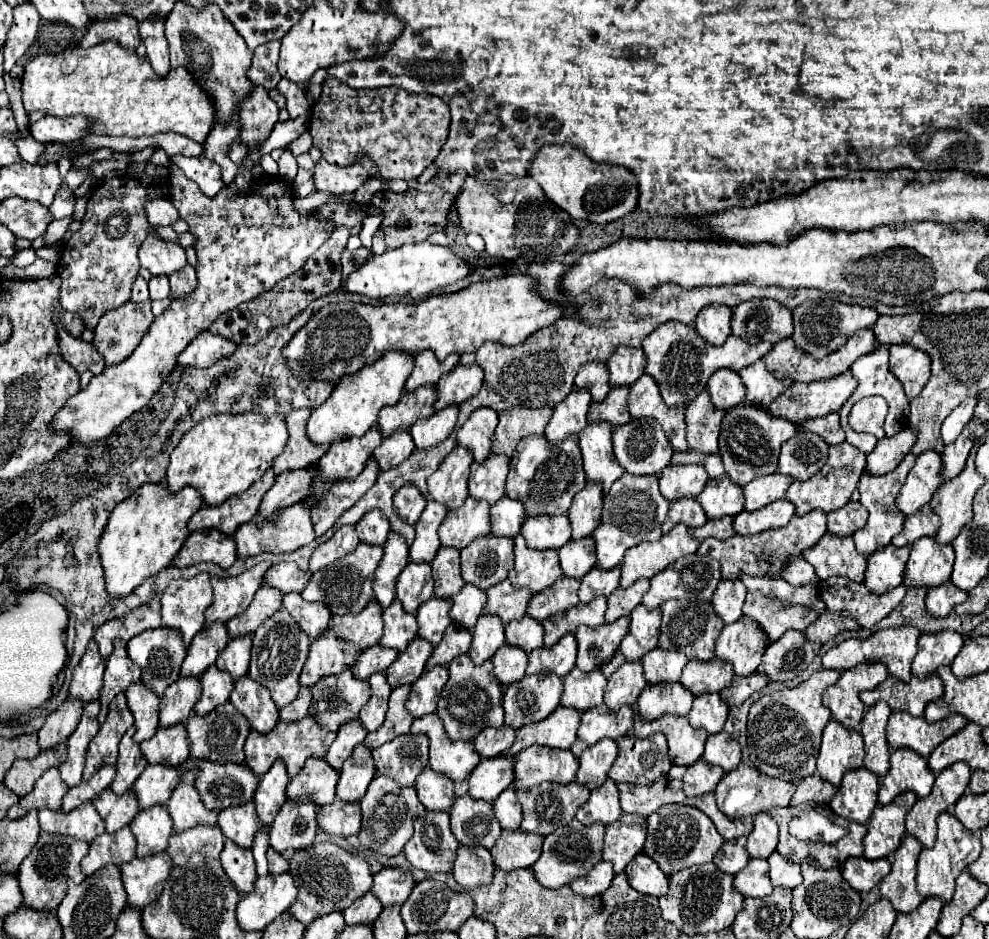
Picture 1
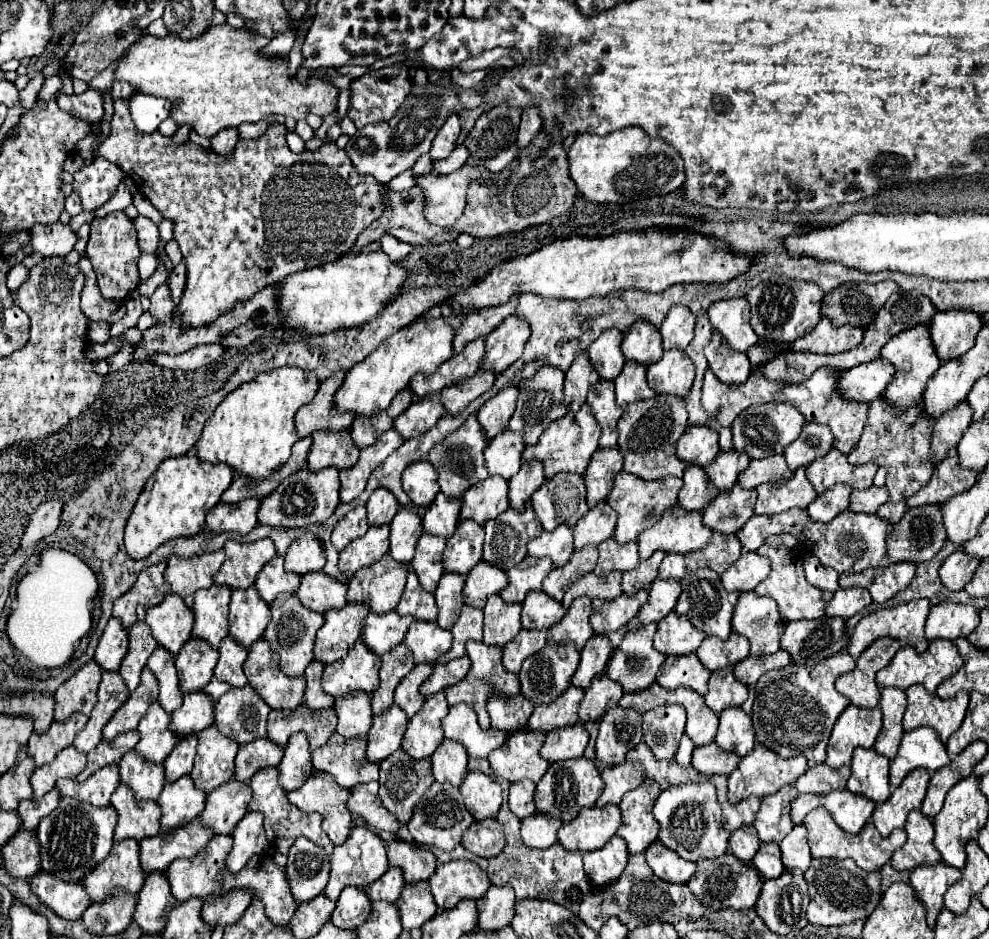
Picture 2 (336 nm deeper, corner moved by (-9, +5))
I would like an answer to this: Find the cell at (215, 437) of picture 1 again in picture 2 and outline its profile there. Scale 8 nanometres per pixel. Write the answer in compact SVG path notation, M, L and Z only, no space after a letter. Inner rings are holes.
M300 367L272 369L240 385L226 395L206 421L202 437L196 443L200 461L226 463L234 471L252 479L270 477L288 461L292 445L300 439L294 427L294 415L304 403L314 399L318 385L320 381L316 373Z

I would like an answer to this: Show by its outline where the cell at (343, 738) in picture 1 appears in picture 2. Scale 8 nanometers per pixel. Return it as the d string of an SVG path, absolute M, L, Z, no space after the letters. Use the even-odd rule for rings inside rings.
M364 691L348 693L336 699L336 715L338 727L336 733L342 737L366 737L372 725L372 709L370 709L370 695Z

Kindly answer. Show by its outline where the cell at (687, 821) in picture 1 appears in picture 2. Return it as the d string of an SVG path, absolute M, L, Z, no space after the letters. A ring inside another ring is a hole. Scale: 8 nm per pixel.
M710 781L674 785L662 791L654 805L654 817L660 823L660 841L674 849L682 859L716 859L728 849L730 833L722 827L722 809L716 799L716 787Z

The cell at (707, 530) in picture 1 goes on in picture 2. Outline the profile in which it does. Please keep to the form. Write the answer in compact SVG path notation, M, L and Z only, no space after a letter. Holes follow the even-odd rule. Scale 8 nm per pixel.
M736 483L732 489L722 491L712 503L704 507L704 525L720 533L738 533L754 515L754 509L750 509L754 503L756 489L746 491Z

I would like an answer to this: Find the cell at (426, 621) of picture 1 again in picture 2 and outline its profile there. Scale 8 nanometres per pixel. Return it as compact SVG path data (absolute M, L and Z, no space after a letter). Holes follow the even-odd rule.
M444 573L436 587L436 593L434 593L436 605L438 605L436 623L442 629L452 629L460 615L460 609L464 605L462 587L464 587L464 577L456 577L456 573Z

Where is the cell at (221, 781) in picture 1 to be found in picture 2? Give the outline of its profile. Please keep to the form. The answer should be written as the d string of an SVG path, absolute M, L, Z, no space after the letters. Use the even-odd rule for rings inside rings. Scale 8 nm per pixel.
M266 737L252 743L240 745L236 753L236 779L248 783L252 775L262 767L276 767L284 755L284 749L276 743L270 743Z

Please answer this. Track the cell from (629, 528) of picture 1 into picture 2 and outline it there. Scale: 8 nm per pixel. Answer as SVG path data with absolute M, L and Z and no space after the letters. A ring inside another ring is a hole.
M620 471L614 479L612 491L608 493L606 503L618 513L618 523L616 523L616 535L614 539L620 545L626 545L630 541L636 541L638 535L652 527L666 509L672 509L672 505L676 505L676 497L678 491L682 487L682 479L676 477L664 477L660 481L644 481L642 477L632 477L630 473Z

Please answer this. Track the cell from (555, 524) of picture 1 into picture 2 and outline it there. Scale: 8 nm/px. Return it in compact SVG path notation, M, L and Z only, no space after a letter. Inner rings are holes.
M558 473L546 479L532 495L532 509L546 531L558 525L574 527L588 513L584 477L576 473Z

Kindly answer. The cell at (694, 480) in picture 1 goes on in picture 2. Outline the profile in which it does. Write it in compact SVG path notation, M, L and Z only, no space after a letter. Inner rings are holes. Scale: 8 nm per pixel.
M690 425L680 441L676 441L676 455L688 465L704 467L718 451L718 433L706 425Z

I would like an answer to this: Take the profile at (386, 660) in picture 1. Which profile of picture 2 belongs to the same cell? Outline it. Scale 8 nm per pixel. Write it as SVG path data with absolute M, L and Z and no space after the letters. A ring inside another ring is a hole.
M396 611L390 613L370 613L366 617L366 625L362 631L362 641L368 645L370 651L376 655L384 655L396 645L404 641L404 635L408 631L408 625L412 623L412 617L400 617Z

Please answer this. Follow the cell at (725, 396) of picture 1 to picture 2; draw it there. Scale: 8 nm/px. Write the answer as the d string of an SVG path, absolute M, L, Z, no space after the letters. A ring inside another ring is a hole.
M714 331L710 343L704 347L704 357L708 361L708 367L712 373L728 385L740 385L750 375L750 361L748 355L734 351L724 337Z

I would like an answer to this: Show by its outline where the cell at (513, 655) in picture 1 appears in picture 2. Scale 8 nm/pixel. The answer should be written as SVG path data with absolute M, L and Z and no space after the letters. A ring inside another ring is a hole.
M522 629L518 633L518 637L514 641L510 641L506 647L504 647L504 667L506 671L510 673L518 673L524 659L528 659L530 655L534 655L536 651L540 651L546 643L546 629L534 629L534 631L528 631L528 629Z

